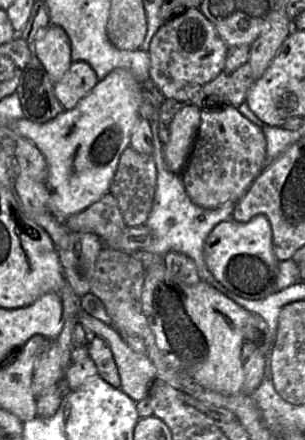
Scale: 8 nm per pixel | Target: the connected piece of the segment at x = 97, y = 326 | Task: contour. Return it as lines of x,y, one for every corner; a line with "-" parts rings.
80,306
78,319
109,344
120,376
120,389
135,402
148,395
156,370
147,354
134,352
121,339
118,331
105,325

